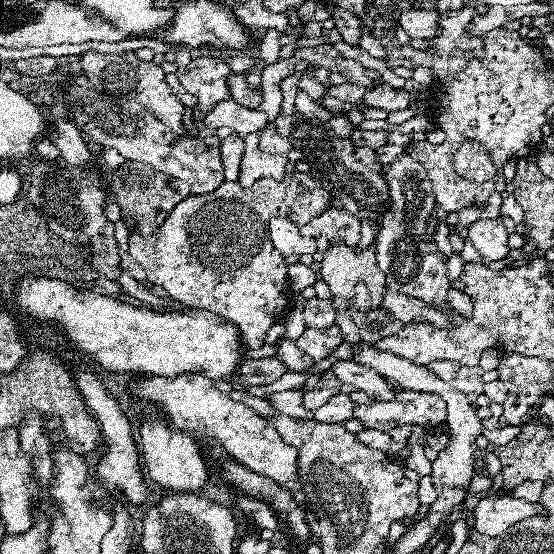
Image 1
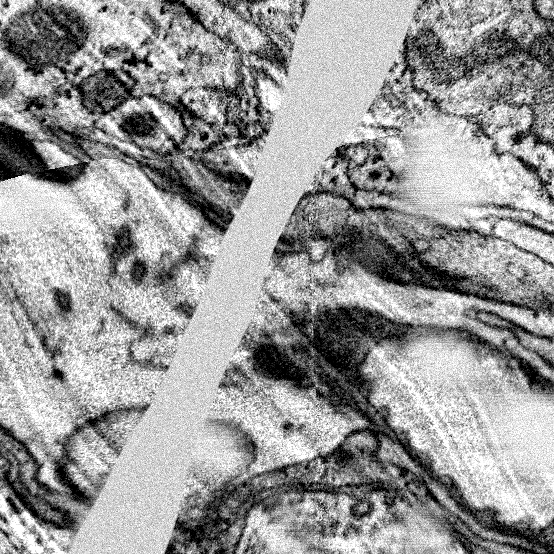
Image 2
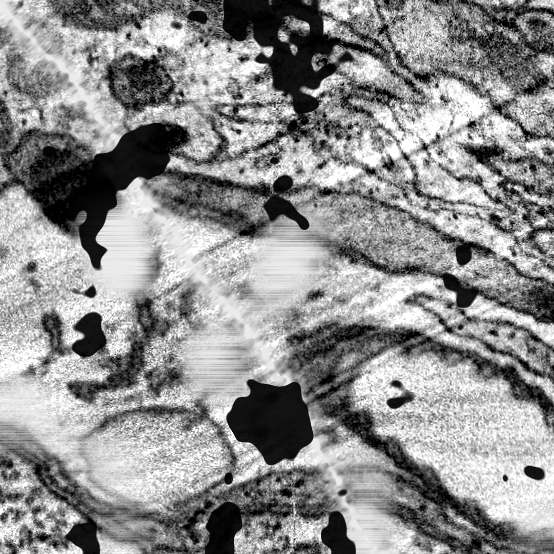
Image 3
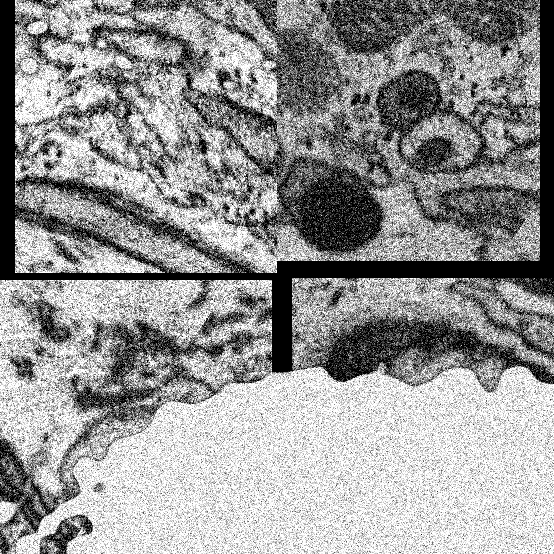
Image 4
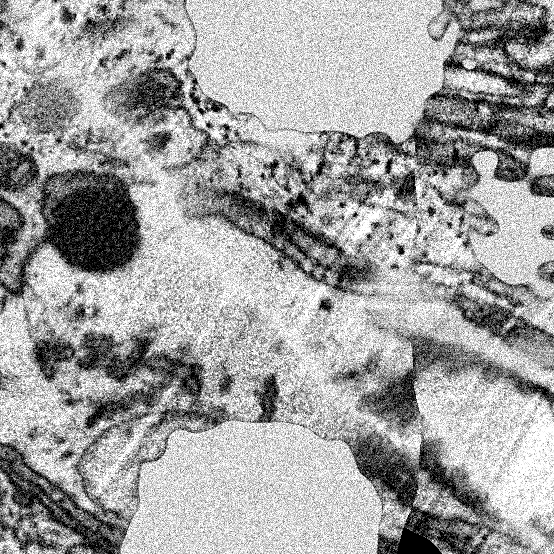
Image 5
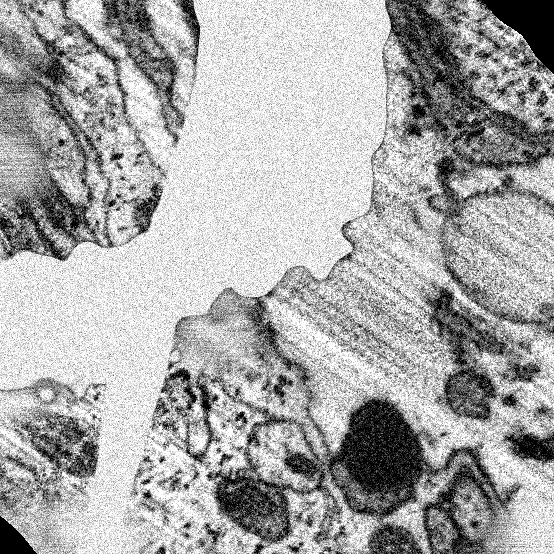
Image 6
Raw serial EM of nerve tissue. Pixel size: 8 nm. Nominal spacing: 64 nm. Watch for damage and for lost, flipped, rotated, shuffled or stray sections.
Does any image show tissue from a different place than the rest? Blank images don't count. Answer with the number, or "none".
1

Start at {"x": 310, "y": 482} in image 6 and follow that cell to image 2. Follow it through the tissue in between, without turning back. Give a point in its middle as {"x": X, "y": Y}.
{"x": 143, "y": 121}

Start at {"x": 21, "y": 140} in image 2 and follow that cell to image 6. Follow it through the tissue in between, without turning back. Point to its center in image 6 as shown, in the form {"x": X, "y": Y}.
{"x": 382, "y": 456}

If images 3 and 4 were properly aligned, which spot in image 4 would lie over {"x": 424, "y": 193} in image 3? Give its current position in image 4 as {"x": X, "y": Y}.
{"x": 174, "y": 181}

